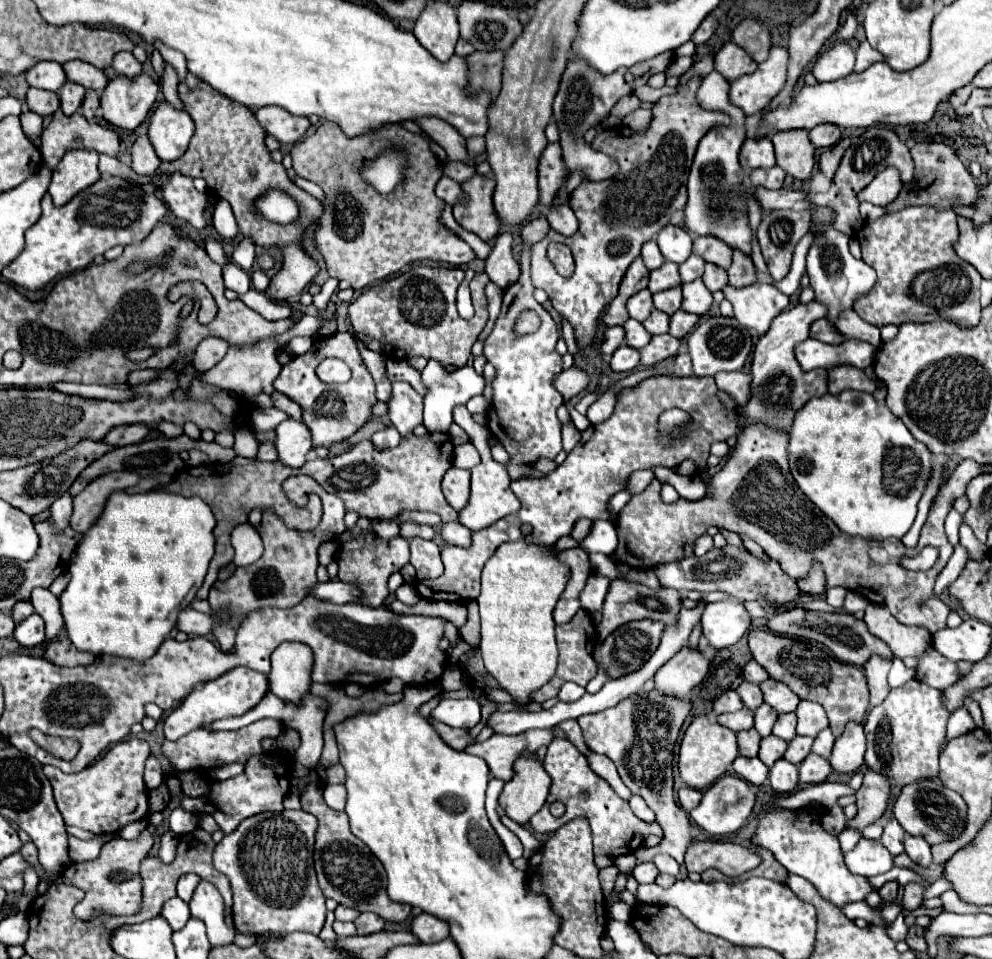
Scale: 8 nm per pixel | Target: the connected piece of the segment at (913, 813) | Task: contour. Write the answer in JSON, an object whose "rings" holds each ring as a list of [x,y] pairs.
{"rings":[[[938,778],[906,784],[900,796],[896,798],[892,812],[894,812],[894,818],[908,834],[922,836],[930,846],[960,836],[966,824],[966,804],[962,796],[958,796],[954,790],[948,790],[942,782],[938,782]]]}

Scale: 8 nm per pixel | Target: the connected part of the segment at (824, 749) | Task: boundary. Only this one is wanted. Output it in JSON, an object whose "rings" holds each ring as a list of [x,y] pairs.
{"rings":[[[824,728],[816,738],[814,738],[814,744],[812,744],[812,752],[822,756],[822,758],[828,758],[830,752],[832,752],[832,746],[834,746],[834,736],[830,732],[830,728]]]}

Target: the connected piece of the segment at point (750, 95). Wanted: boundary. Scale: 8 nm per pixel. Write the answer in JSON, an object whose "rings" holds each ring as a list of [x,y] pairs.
{"rings":[[[772,46],[770,56],[758,64],[756,72],[740,76],[730,82],[730,102],[744,110],[746,116],[766,110],[770,100],[786,84],[788,52],[780,46]]]}

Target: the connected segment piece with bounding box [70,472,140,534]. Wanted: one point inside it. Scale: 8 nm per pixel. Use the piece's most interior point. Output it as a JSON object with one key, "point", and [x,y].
{"point":[88,505]}

